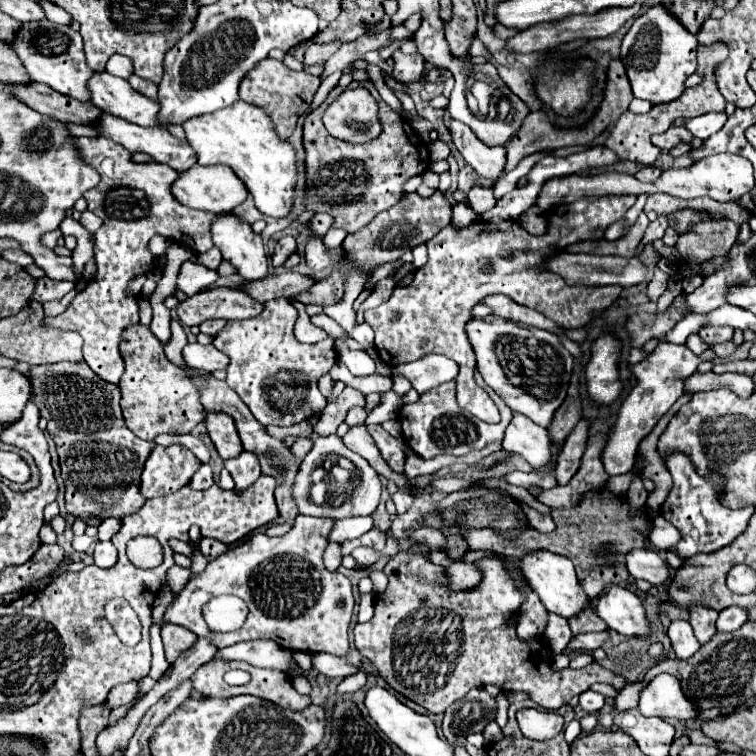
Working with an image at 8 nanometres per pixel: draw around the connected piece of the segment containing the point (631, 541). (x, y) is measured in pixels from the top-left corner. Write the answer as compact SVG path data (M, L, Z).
M605 486L587 490L579 504L573 508L551 508L551 516L557 524L551 534L525 530L517 540L509 542L503 538L493 538L491 530L471 530L467 534L467 540L475 550L495 550L503 556L507 556L507 550L551 550L553 554L567 556L573 560L579 582L585 588L587 596L595 600L605 592L609 584L619 584L629 578L625 556L635 548L643 548L653 528L647 508L639 508L637 516L631 514L627 496L615 496Z

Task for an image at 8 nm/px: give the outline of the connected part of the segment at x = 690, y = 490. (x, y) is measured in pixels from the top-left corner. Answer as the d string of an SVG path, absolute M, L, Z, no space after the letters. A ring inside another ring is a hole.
M675 452L667 458L667 470L673 476L673 490L669 492L667 502L661 506L661 512L663 512L663 518L669 520L681 532L679 544L669 548L671 552L677 552L679 558L691 558L701 552L709 554L719 548L725 548L747 528L755 508L753 506L747 506L741 510L725 508L717 498L717 492L723 486L723 476L719 476L717 472L711 472L711 476L701 478L695 472L689 456L681 452Z

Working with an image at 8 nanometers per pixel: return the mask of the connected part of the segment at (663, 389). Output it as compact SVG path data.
M659 344L653 354L649 354L645 360L635 364L631 370L637 376L637 386L629 392L629 396L623 400L617 422L613 424L613 430L609 434L607 446L601 454L605 470L615 476L615 474L627 474L631 472L635 464L635 454L639 448L639 442L655 428L659 418L675 404L675 400L683 394L683 380L691 376L701 358L695 356L687 346L677 346L677 344Z

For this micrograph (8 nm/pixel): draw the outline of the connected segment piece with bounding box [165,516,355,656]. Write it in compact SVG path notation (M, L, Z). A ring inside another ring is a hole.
M299 516L293 530L281 538L269 538L261 532L251 534L217 560L209 562L199 576L191 578L185 590L175 596L165 620L185 626L197 636L211 636L217 648L227 648L243 640L269 638L291 652L301 650L307 654L327 652L333 656L345 656L349 650L347 628L355 605L351 582L339 572L329 572L321 558L329 544L333 522L335 520L329 518ZM219 594L235 594L245 600L249 614L241 630L213 634L208 628L202 607Z

